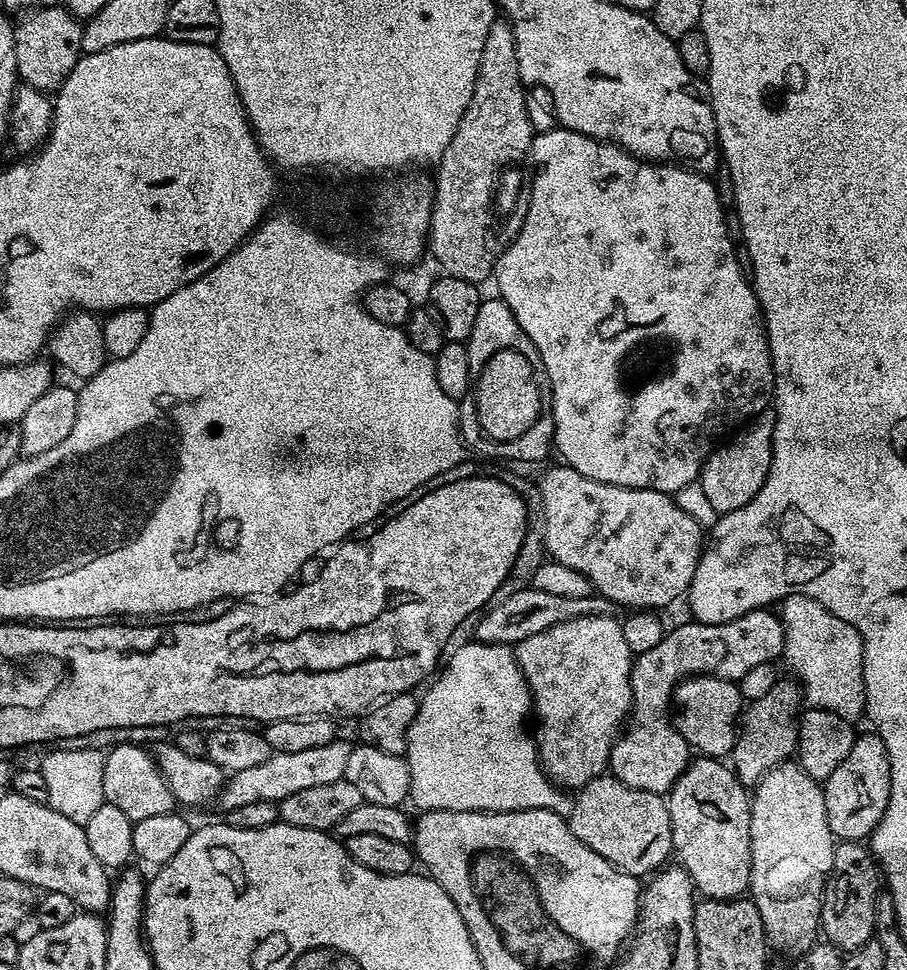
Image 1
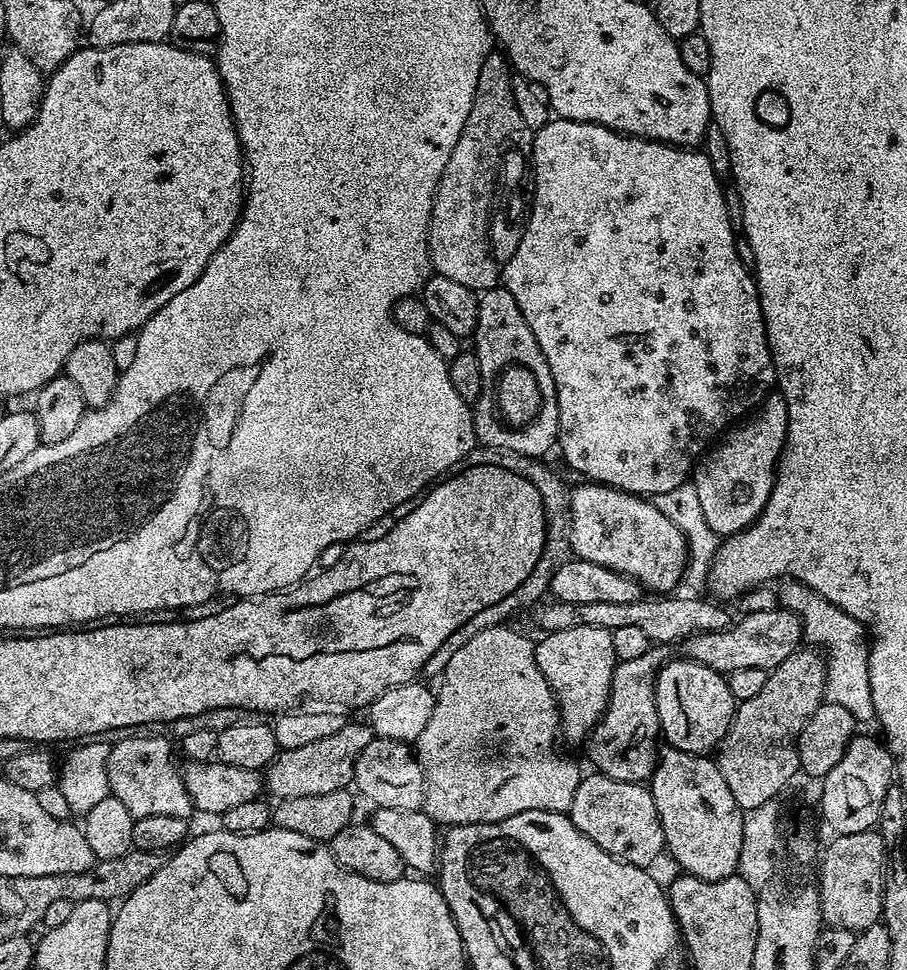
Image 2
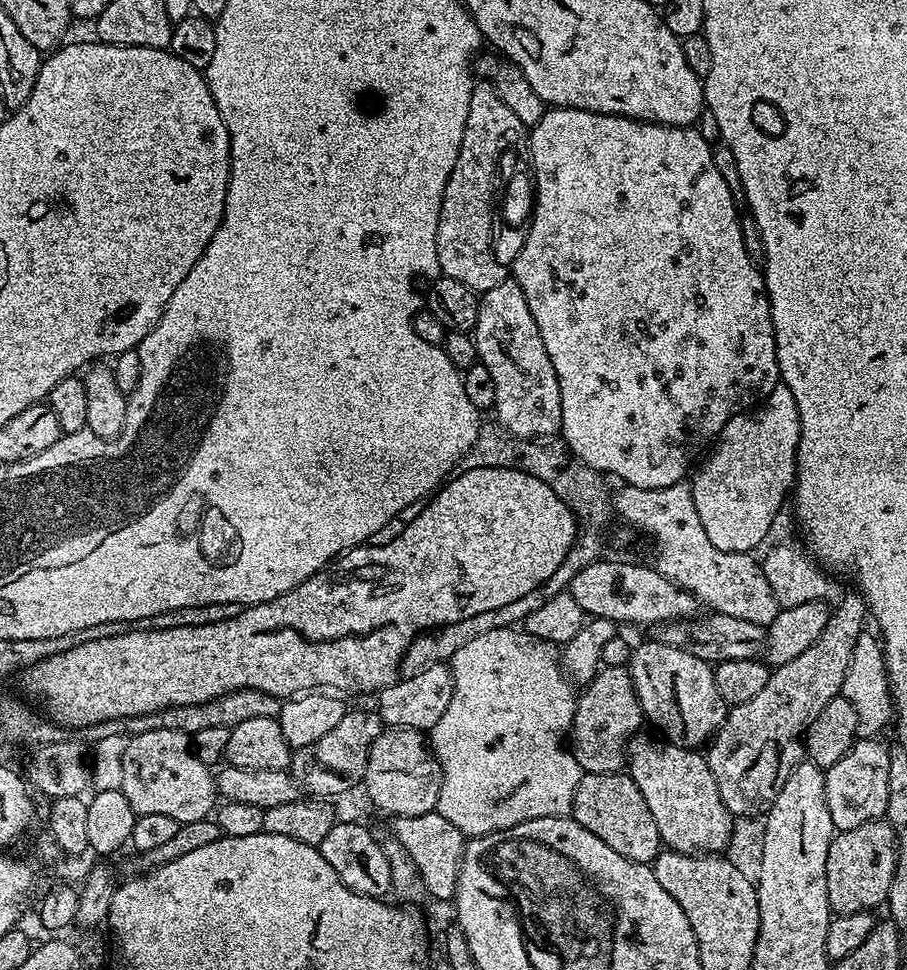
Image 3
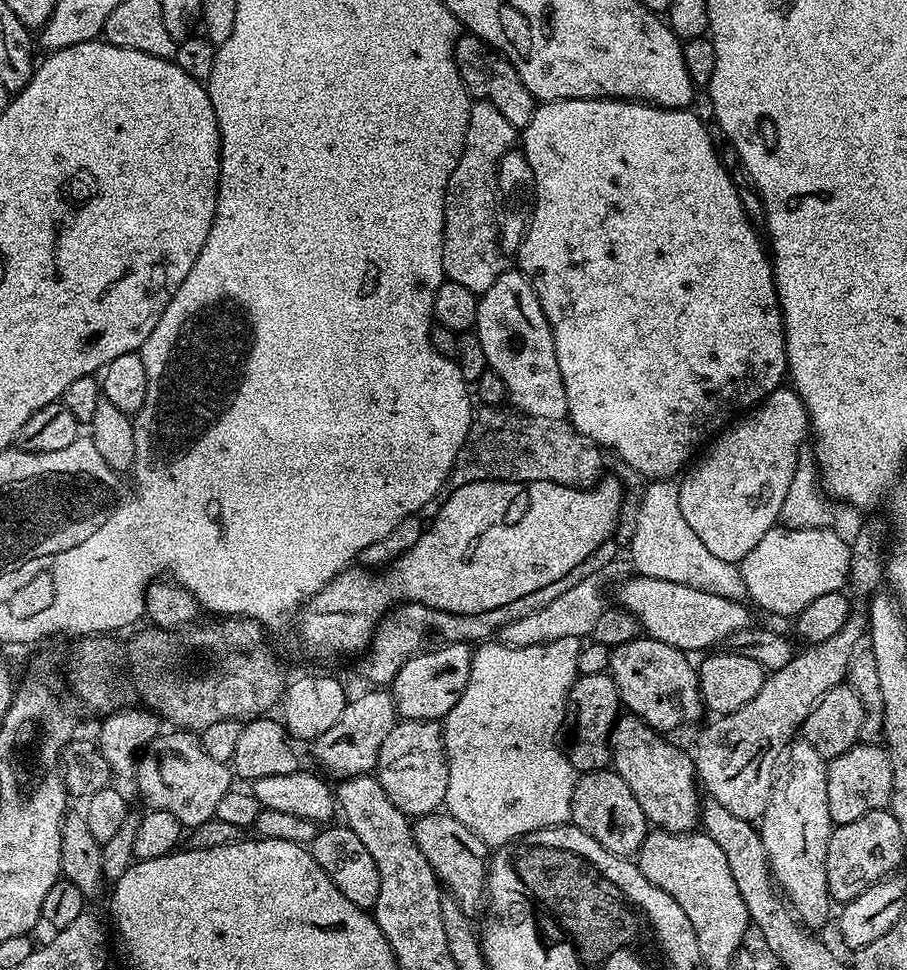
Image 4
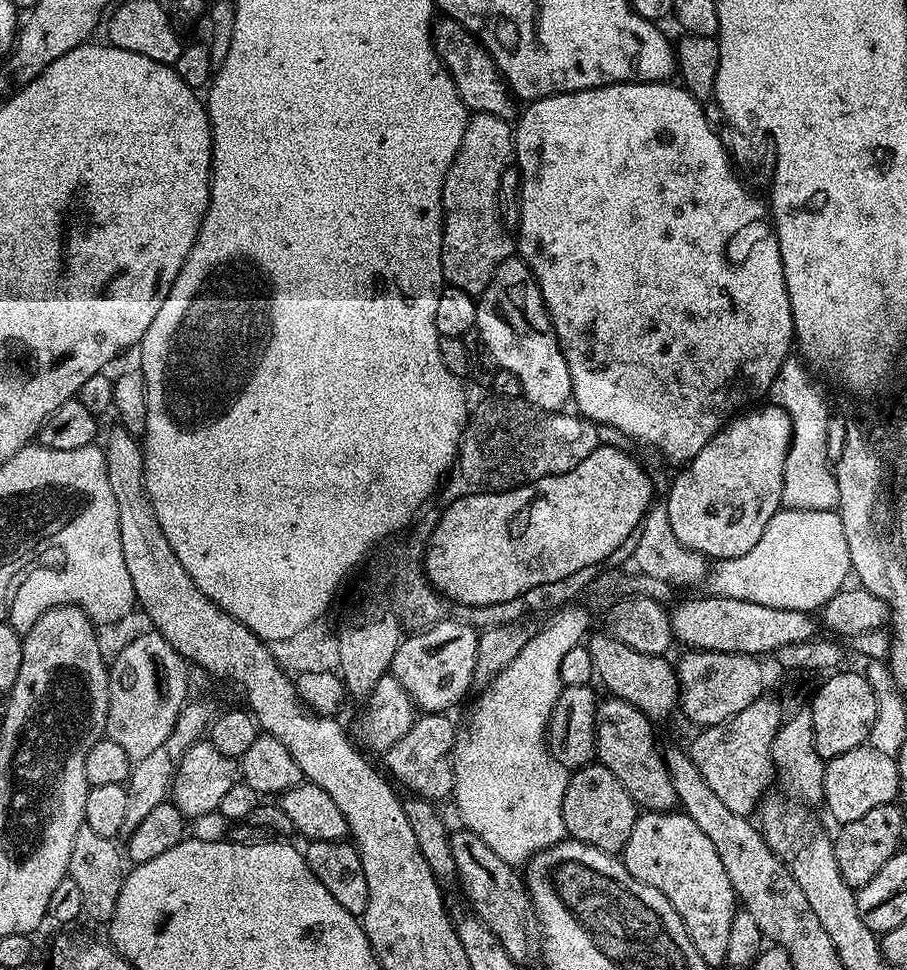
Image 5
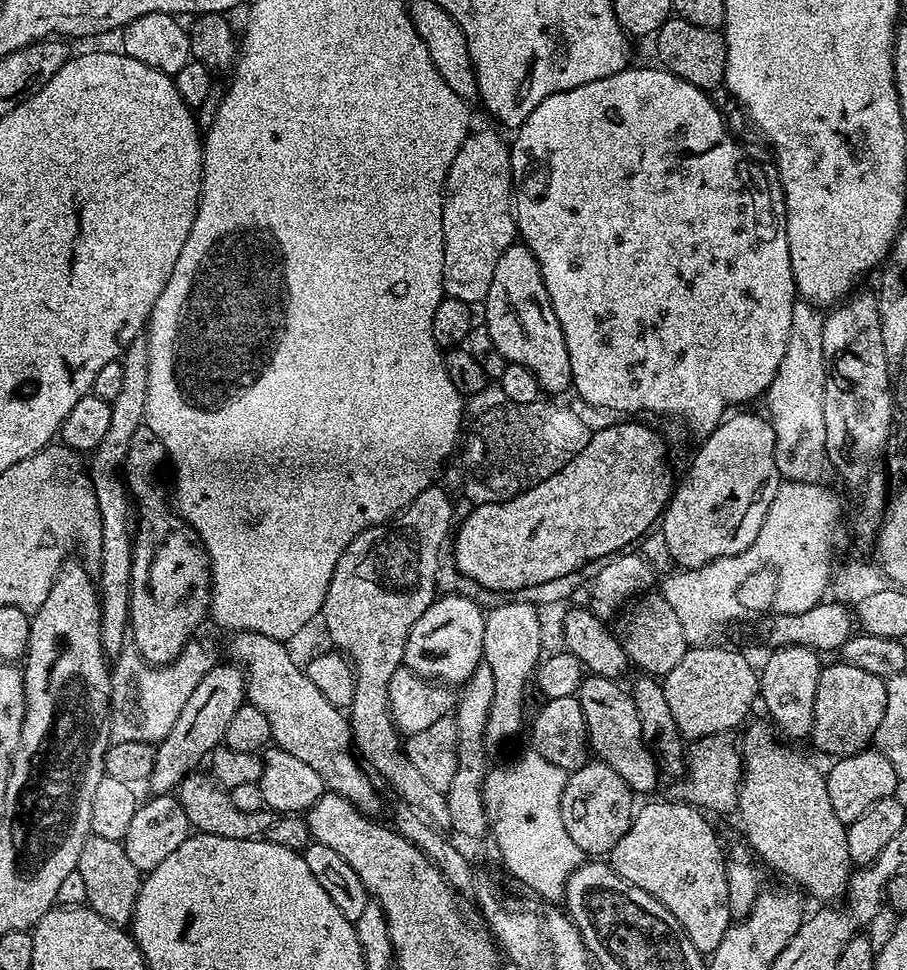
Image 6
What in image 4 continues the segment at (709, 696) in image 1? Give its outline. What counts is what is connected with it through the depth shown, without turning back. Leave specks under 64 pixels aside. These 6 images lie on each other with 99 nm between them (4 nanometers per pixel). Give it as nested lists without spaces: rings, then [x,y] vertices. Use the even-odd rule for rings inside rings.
[[[644,634],[639,638],[615,645],[611,649],[609,666],[614,686],[620,695],[620,703],[631,715],[637,716],[644,724],[649,724],[661,734],[672,734],[675,728],[683,724],[692,724],[700,715],[705,715],[704,699],[700,697],[700,677],[695,663],[691,664],[689,657],[674,646],[666,646],[666,642],[653,640]]]

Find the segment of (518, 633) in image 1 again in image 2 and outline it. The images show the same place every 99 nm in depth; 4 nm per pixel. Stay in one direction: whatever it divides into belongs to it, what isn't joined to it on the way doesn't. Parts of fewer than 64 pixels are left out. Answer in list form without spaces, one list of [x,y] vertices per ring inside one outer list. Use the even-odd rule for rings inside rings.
[[[660,594],[655,598],[641,598],[634,602],[586,602],[582,606],[574,606],[570,602],[552,600],[544,602],[535,609],[536,620],[544,627],[545,633],[558,630],[570,630],[574,626],[598,626],[612,633],[618,626],[642,626],[646,638],[650,638],[653,645],[672,646],[672,643],[689,640],[692,636],[717,632],[728,627],[730,617],[719,603],[711,599],[699,600],[698,595],[680,596],[681,594]]]

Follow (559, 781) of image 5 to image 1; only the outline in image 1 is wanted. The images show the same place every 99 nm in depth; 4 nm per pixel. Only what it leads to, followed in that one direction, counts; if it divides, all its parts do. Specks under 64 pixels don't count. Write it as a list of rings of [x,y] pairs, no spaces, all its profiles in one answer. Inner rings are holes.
[[[471,642],[462,646],[458,654],[450,659],[449,664],[439,669],[438,675],[423,689],[423,692],[424,697],[422,695],[419,697],[416,705],[416,717],[408,731],[408,750],[406,753],[408,769],[410,770],[410,800],[411,803],[414,802],[417,804],[417,809],[419,809],[420,812],[429,812],[430,810],[513,812],[514,810],[537,808],[538,810],[550,810],[554,814],[565,818],[571,814],[573,797],[548,779],[548,775],[544,773],[544,769],[541,768],[536,755],[536,741],[530,735],[529,725],[528,728],[524,725],[528,720],[528,716],[530,720],[530,713],[533,711],[532,692],[529,690],[526,678],[518,666],[516,653],[509,645]]]

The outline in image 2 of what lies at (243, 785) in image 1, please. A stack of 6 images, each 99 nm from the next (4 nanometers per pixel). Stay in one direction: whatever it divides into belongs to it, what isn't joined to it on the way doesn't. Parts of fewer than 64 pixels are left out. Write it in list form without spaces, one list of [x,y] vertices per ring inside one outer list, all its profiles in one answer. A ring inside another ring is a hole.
[[[345,722],[342,730],[330,734],[327,738],[322,738],[319,742],[309,742],[307,746],[298,746],[298,750],[280,750],[276,753],[275,760],[268,765],[262,776],[262,784],[269,797],[276,800],[285,800],[286,798],[306,798],[310,794],[330,794],[330,790],[342,790],[348,788],[353,783],[352,775],[358,762],[358,754],[370,746],[374,739],[372,729],[367,723],[352,724]]]

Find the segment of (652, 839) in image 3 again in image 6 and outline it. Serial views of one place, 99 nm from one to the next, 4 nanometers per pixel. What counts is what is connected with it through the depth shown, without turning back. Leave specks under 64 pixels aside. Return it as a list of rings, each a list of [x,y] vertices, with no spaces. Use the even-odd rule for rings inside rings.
[[[599,758],[584,764],[577,772],[569,775],[566,782],[566,790],[562,790],[562,823],[566,825],[566,834],[570,834],[570,839],[574,841],[574,846],[578,846],[581,854],[588,858],[604,858],[618,846],[622,834],[630,830],[634,807],[632,808],[634,793],[626,786],[626,782],[610,766],[606,766]]]

